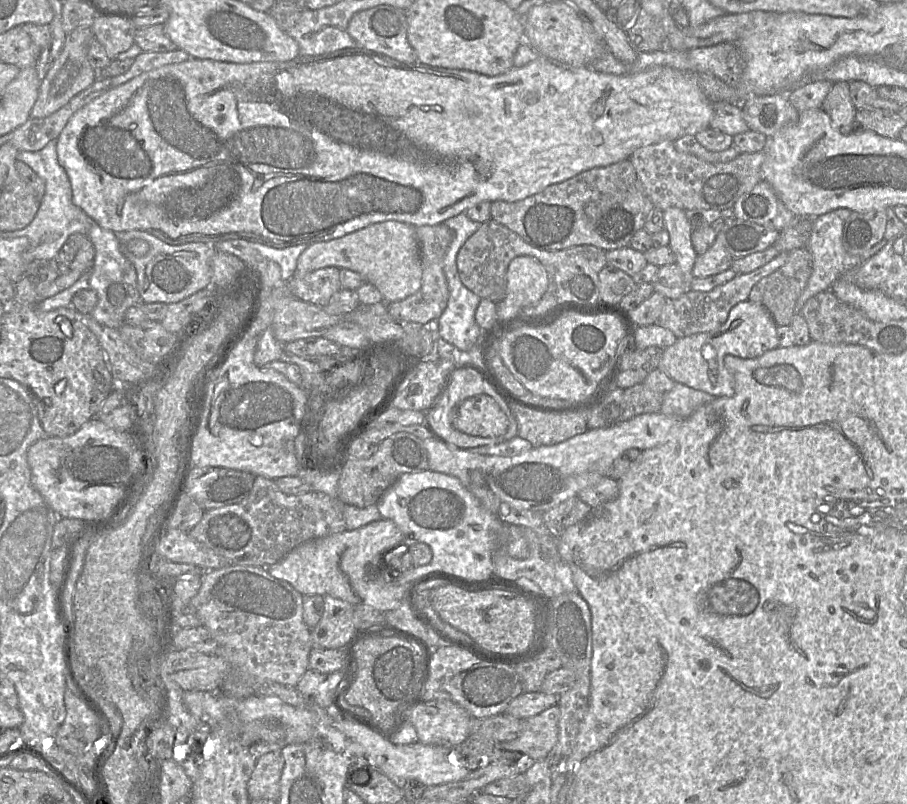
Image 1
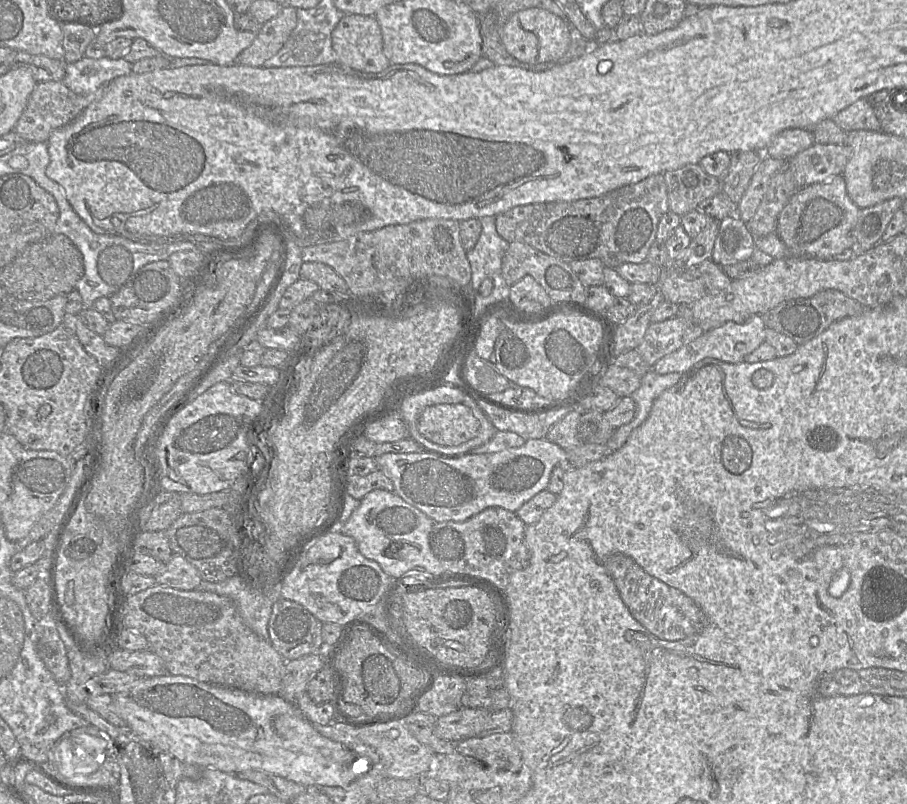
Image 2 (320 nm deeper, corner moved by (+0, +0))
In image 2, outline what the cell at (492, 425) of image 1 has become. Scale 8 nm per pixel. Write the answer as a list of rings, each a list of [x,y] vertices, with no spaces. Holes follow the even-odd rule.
[[[462,403],[437,404],[423,410],[418,431],[437,445],[457,447],[478,435],[479,421]]]

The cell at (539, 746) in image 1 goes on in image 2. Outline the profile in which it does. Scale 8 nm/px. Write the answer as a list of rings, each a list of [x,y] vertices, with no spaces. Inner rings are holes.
[[[510,731],[461,740],[456,743],[456,752],[497,770],[519,772],[525,768]]]

